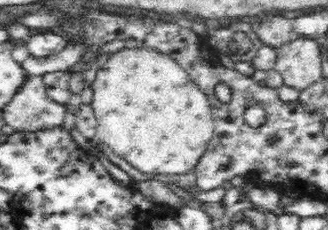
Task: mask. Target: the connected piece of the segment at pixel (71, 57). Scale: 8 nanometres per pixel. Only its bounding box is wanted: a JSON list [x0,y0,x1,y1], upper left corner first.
[21,40,86,76]

